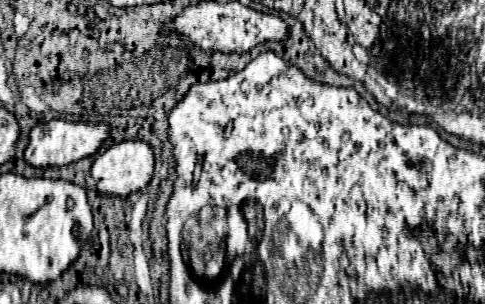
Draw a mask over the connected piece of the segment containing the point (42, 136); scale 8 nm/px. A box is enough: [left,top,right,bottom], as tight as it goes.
[24,119,110,167]

